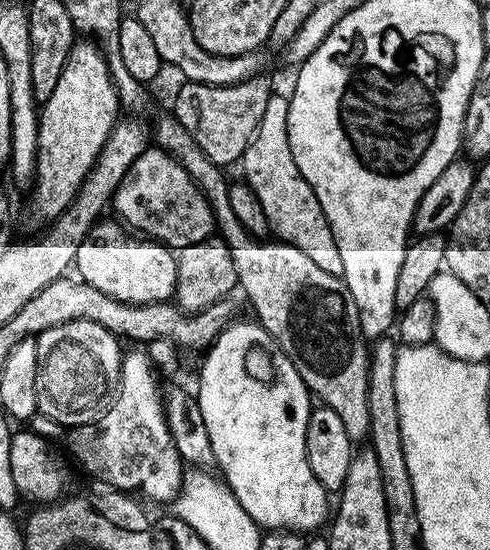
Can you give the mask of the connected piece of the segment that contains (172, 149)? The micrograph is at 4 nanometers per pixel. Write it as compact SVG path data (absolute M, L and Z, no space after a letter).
M167 113L153 123L153 139L158 150L167 151L189 173L189 177L199 186L199 192L205 196L215 218L218 238L229 245L229 253L233 253L233 265L237 269L238 290L247 294L251 307L255 310L254 318L260 327L264 327L273 337L273 341L293 361L297 373L312 396L322 406L333 409L341 422L345 424L345 433L349 433L352 444L366 440L369 436L369 401L367 400L367 361L369 358L369 343L363 338L361 317L357 309L357 301L349 293L347 284L333 273L325 273L306 253L301 253L293 245L282 241L263 243L262 238L250 235L237 221L233 214L233 205L229 205L229 179L226 179L224 168L217 166L209 157L205 157L205 149L193 141L193 133L175 119L174 114Z

